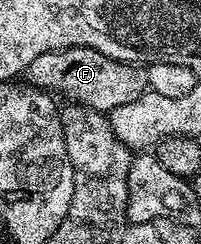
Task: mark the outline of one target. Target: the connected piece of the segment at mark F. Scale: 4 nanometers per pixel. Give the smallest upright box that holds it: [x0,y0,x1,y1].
[23,48,149,114]

